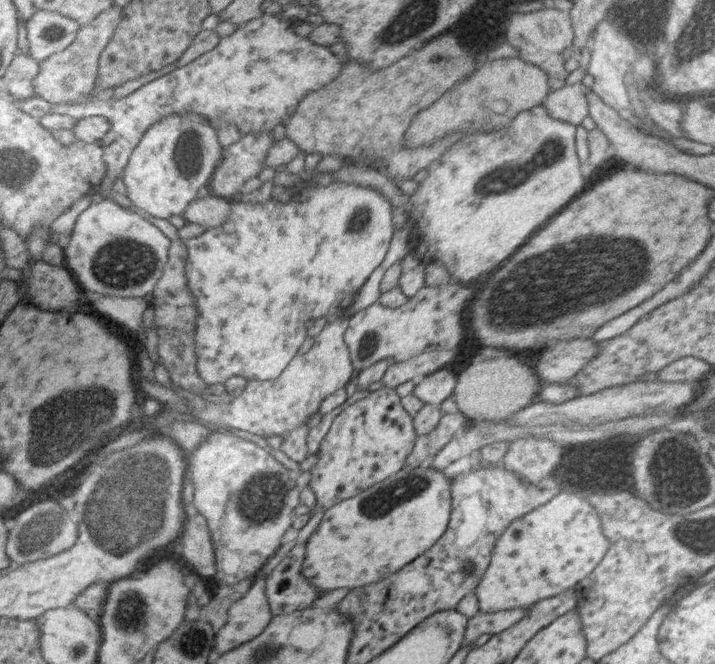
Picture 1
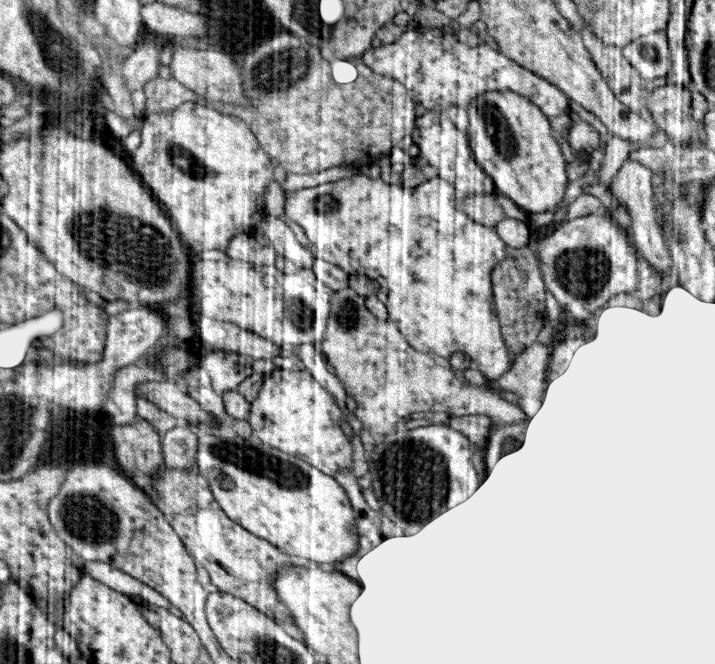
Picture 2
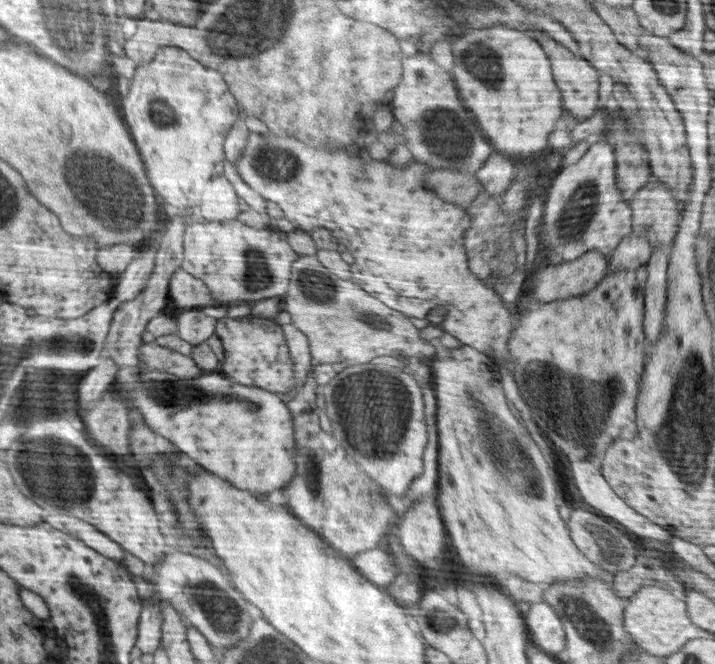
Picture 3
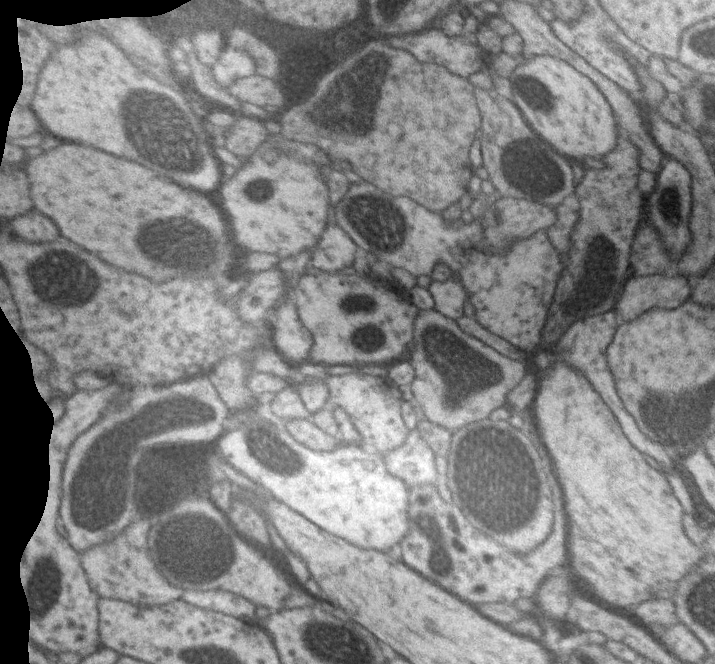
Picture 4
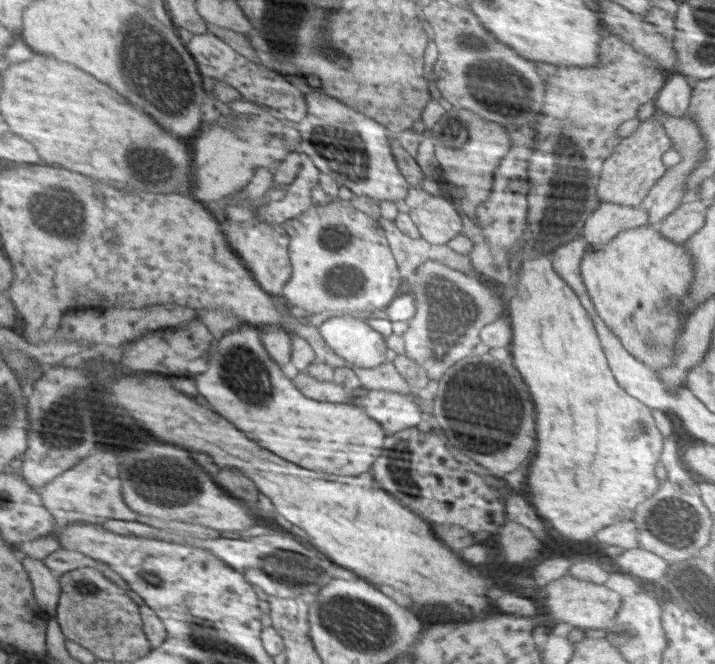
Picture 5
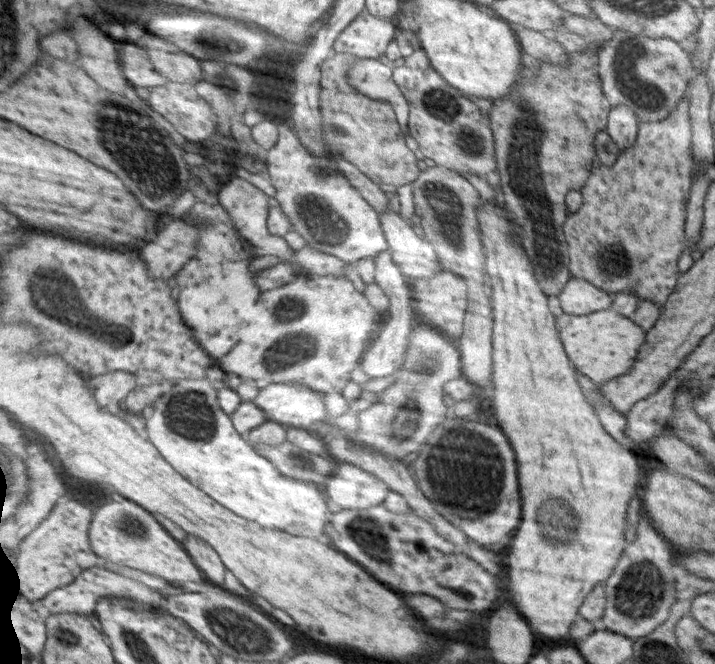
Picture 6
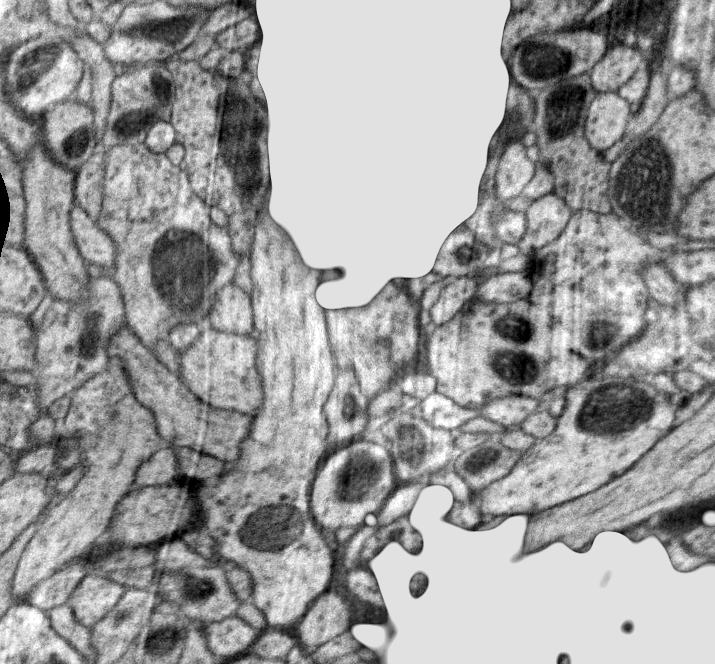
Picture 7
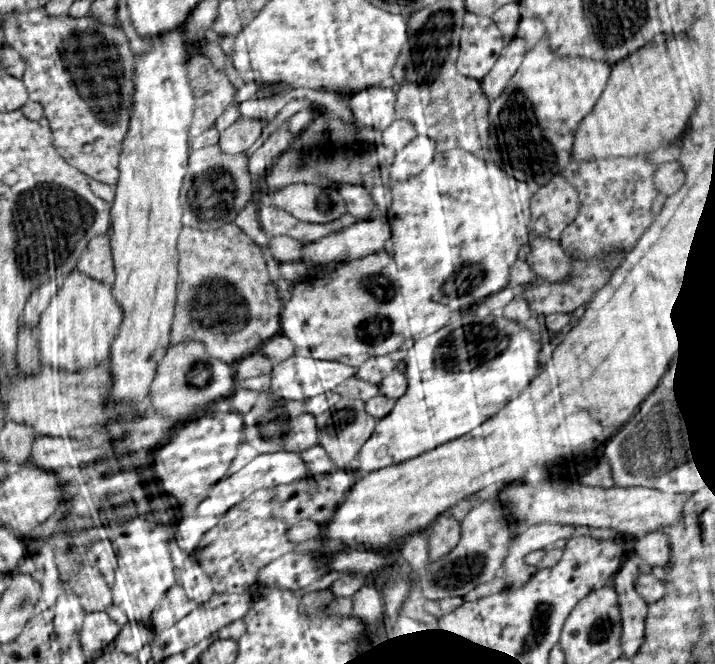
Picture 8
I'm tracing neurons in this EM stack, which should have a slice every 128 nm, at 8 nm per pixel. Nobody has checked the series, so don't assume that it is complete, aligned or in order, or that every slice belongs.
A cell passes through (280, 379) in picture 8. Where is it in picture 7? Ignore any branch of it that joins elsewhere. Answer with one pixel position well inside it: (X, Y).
(438, 412)

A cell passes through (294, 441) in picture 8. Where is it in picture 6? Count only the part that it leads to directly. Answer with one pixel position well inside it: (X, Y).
(409, 410)

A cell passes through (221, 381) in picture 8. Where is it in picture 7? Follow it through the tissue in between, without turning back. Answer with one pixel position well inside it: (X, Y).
(345, 412)

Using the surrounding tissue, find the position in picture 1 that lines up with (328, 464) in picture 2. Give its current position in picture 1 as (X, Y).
(343, 489)

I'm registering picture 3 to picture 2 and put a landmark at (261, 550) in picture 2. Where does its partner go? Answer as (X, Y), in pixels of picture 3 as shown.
(220, 492)

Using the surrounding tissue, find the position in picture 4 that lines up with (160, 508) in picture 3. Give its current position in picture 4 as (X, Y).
(298, 568)

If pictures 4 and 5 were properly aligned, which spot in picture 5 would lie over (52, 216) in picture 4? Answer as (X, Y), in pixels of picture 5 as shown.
(37, 135)

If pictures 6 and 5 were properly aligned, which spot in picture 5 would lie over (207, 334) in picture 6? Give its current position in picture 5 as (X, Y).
(249, 264)

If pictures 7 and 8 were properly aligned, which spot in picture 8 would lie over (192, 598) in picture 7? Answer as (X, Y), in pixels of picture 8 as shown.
(60, 593)

